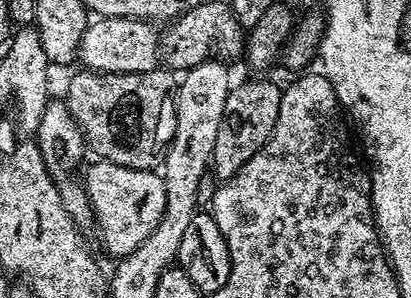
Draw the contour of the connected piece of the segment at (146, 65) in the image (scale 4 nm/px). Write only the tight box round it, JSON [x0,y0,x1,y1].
[78,18,160,74]

